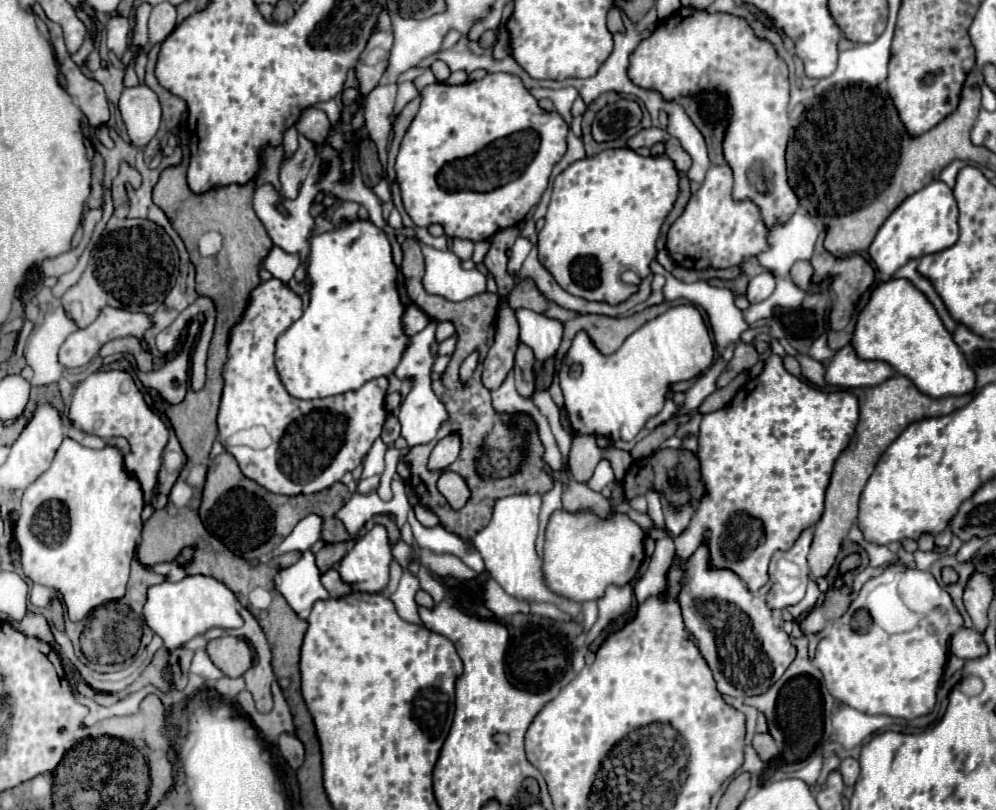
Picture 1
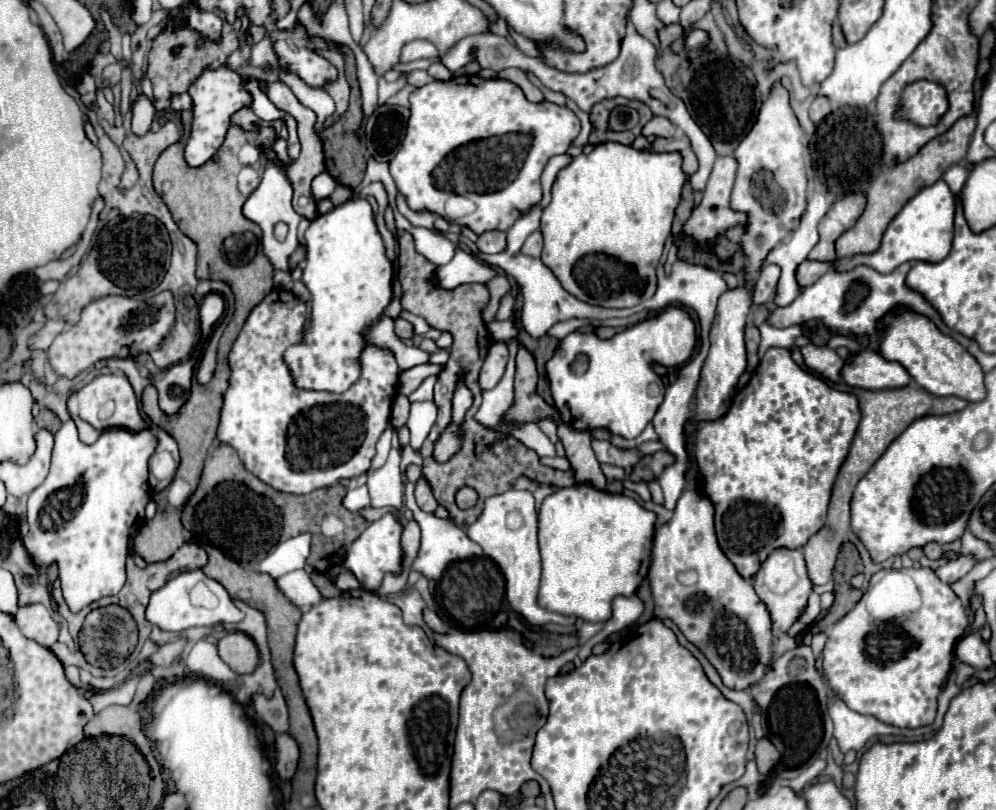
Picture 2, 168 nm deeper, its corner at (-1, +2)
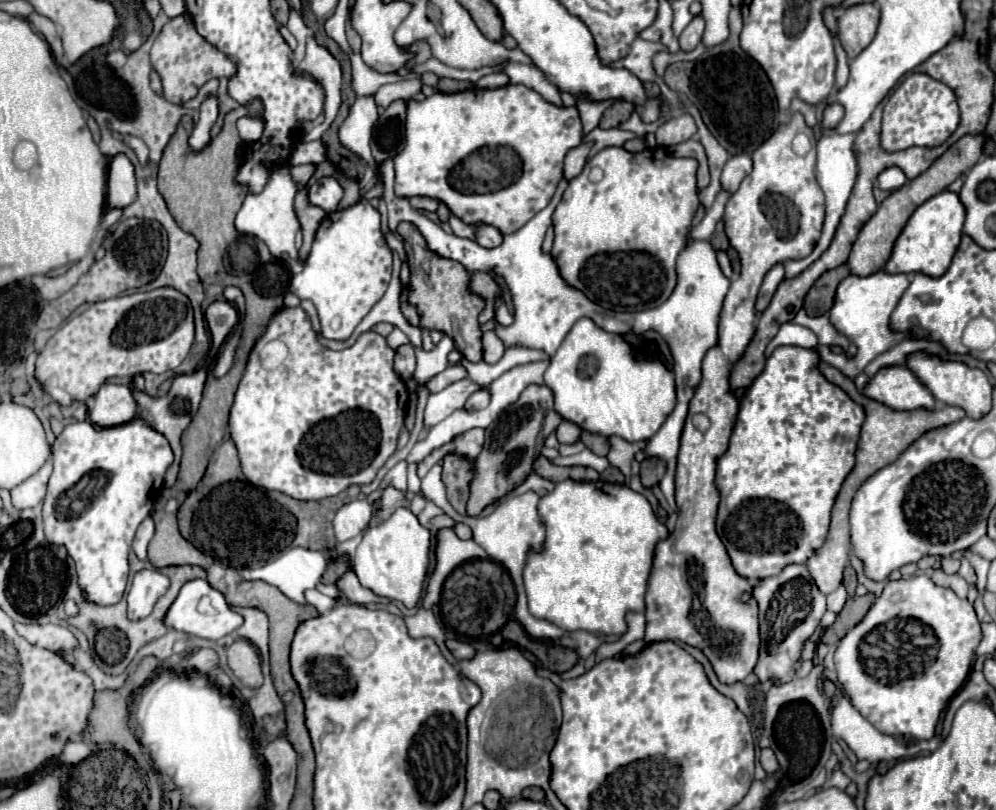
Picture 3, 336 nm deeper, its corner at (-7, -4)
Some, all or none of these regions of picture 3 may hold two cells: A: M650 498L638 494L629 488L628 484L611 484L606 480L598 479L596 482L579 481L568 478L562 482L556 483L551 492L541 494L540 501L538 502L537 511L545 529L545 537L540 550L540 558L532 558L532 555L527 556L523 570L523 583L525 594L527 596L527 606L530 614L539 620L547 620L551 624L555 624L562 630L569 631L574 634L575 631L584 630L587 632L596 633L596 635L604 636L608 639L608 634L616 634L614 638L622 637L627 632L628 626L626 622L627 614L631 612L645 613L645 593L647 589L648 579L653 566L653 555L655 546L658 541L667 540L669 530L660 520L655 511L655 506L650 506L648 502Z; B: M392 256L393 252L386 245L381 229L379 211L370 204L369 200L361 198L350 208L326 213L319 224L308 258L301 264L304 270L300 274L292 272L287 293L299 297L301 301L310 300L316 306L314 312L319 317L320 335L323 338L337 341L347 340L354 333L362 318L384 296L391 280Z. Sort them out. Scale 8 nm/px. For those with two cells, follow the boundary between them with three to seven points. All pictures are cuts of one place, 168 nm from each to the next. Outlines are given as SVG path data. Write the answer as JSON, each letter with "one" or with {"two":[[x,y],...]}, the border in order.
{"A":"one","B":"one"}

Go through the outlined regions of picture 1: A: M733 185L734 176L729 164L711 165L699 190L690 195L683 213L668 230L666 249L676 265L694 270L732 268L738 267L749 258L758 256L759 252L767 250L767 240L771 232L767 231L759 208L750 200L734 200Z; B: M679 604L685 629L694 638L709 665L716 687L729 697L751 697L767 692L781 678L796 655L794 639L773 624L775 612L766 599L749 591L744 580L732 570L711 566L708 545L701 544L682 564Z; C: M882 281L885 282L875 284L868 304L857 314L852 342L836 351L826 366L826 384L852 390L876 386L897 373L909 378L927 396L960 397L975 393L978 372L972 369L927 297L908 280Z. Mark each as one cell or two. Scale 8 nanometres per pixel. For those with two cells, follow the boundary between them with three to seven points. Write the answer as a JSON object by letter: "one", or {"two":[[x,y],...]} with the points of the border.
{"A":"one","B":"one","C":{"two":[[851,343],[854,350],[863,359],[885,361],[895,372]]}}

